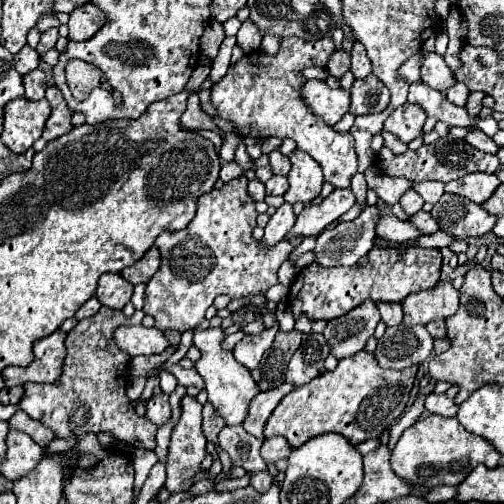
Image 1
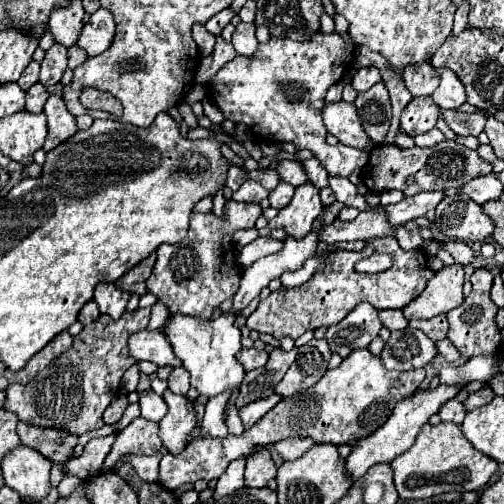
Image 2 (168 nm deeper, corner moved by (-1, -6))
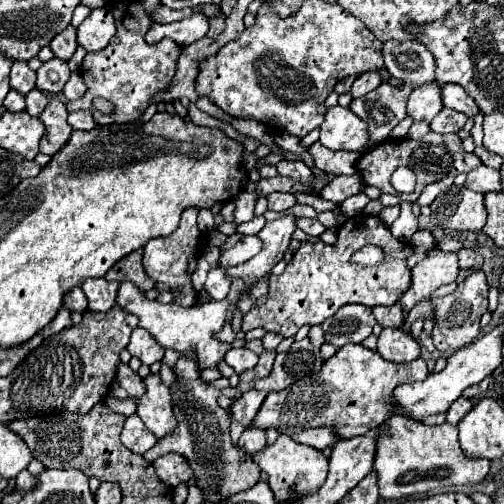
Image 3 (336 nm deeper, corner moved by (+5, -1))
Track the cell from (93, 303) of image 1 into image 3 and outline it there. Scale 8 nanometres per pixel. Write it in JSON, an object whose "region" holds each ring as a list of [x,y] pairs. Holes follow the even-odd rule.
{"region":[[[74,287],[72,291],[68,291],[68,295],[64,297],[64,305],[66,305],[70,311],[84,313],[84,311],[88,309],[88,299],[86,299],[82,287]]]}

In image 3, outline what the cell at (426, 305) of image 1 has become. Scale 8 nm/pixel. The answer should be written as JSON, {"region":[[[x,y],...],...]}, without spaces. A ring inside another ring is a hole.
{"region":[[[428,251],[426,259],[412,269],[412,287],[400,297],[402,309],[410,311],[418,301],[430,299],[438,287],[456,281],[458,271],[456,253]]]}

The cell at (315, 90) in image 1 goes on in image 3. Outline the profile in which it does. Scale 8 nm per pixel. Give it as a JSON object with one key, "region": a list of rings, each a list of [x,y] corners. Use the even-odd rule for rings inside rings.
{"region":[[[330,107],[320,125],[320,143],[332,151],[360,151],[368,143],[368,127],[346,107]]]}

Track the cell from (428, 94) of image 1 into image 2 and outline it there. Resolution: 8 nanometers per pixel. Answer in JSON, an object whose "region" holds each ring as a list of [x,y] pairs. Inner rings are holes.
{"region":[[[424,60],[422,64],[408,64],[402,70],[402,80],[414,96],[431,96],[439,85],[440,77],[436,68]]]}

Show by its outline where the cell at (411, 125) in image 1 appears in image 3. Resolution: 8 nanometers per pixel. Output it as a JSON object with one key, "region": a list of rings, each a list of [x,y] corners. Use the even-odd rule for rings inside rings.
{"region":[[[436,83],[420,85],[416,87],[410,97],[408,97],[408,111],[406,115],[412,117],[414,121],[432,121],[440,109],[442,109],[442,99],[440,99],[440,87]]]}

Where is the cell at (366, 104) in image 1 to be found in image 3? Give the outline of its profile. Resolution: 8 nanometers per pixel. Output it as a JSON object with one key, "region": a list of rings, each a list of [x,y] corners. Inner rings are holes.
{"region":[[[380,83],[364,97],[352,99],[350,109],[368,123],[372,143],[384,141],[390,131],[406,117],[406,101],[412,89]]]}

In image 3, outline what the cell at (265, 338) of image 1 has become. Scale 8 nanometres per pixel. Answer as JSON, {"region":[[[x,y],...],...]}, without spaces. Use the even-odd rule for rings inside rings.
{"region":[[[246,347],[230,349],[226,353],[226,363],[240,375],[242,371],[246,371],[246,369],[250,369],[250,367],[254,367],[258,363],[258,355],[254,351],[246,349]]]}

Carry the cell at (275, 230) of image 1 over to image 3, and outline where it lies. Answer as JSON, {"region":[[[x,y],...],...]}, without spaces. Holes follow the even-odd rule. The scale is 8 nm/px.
{"region":[[[248,235],[242,241],[238,241],[234,247],[226,249],[220,257],[220,265],[238,265],[248,259],[252,259],[262,249],[262,241],[256,239],[256,235]]]}

